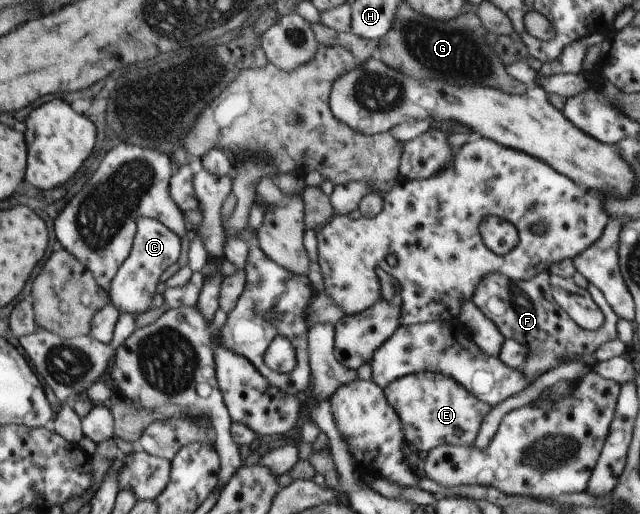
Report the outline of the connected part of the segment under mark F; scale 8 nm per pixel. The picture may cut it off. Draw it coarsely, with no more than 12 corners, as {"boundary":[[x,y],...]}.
{"boundary":[[548,273],[527,281],[486,275],[470,300],[503,339],[528,351],[583,357],[616,338],[602,313],[583,329],[552,300]]}

